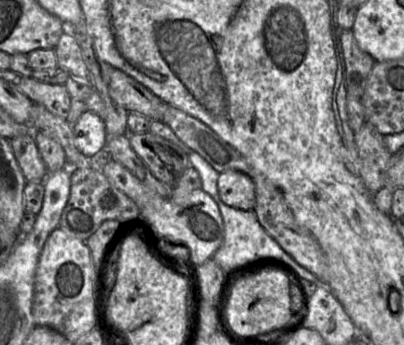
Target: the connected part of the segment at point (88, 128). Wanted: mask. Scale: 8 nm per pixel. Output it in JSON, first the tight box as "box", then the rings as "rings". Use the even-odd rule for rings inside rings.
{"box":[73,110,108,157],"rings":[[[86,110],[73,125],[74,143],[86,157],[100,157],[106,152],[108,135],[104,120],[95,112]]]}

